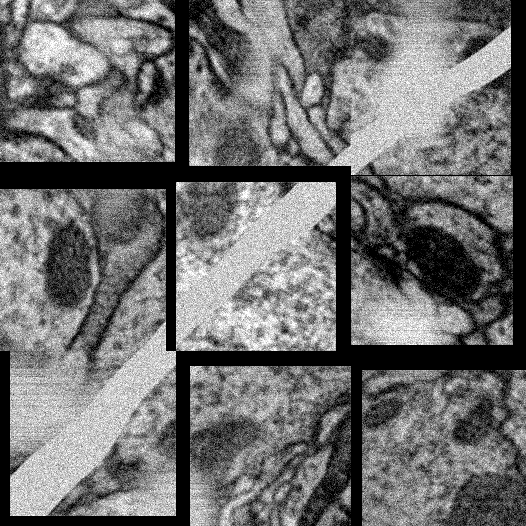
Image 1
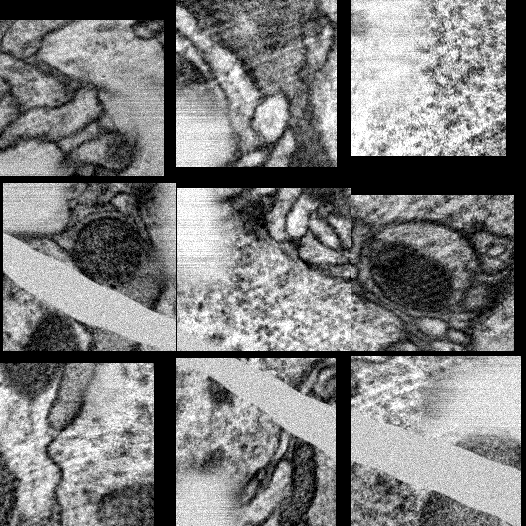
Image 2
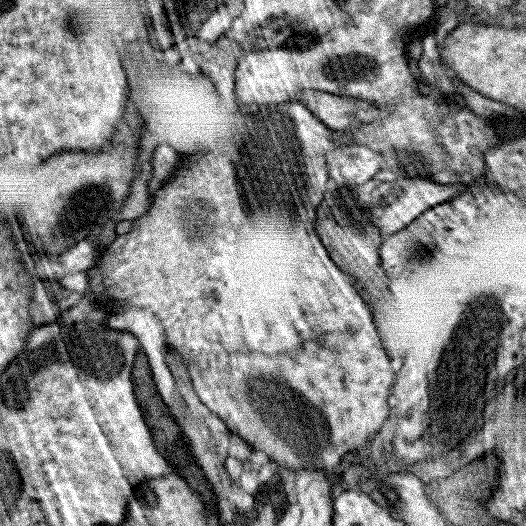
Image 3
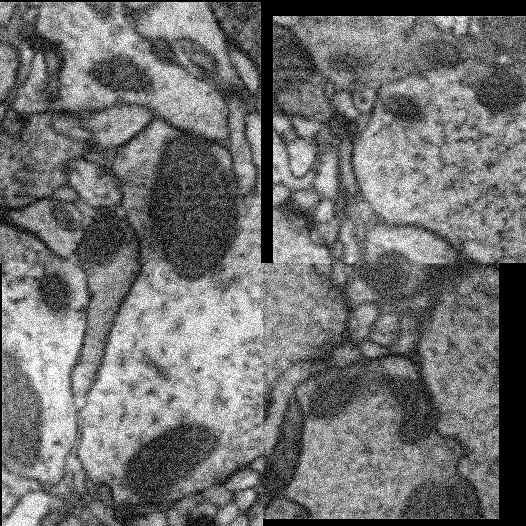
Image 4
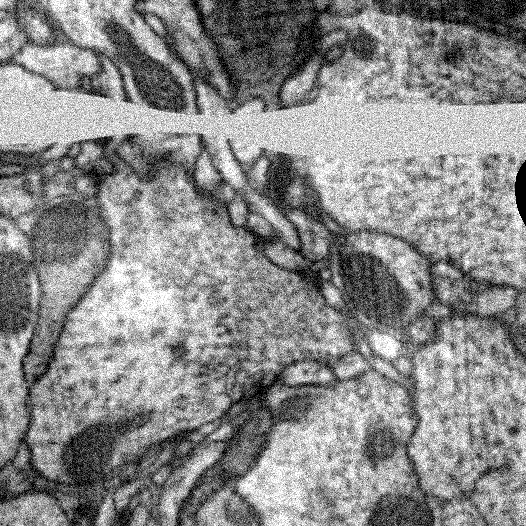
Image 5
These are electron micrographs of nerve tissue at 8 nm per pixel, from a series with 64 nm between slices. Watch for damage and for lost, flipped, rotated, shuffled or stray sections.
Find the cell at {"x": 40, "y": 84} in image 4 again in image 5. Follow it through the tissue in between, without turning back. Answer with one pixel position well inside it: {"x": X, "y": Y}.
{"x": 8, "y": 38}

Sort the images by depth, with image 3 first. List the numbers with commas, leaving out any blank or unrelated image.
3, 4, 1, 5, 2

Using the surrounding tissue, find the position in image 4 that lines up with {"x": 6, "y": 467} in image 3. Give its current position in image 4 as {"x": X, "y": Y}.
{"x": 417, "y": 507}

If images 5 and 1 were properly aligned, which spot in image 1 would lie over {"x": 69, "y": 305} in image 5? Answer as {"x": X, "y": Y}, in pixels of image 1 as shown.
{"x": 124, "y": 285}

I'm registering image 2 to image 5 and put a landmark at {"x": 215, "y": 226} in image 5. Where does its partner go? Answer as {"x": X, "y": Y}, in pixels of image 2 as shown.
{"x": 257, "y": 239}

